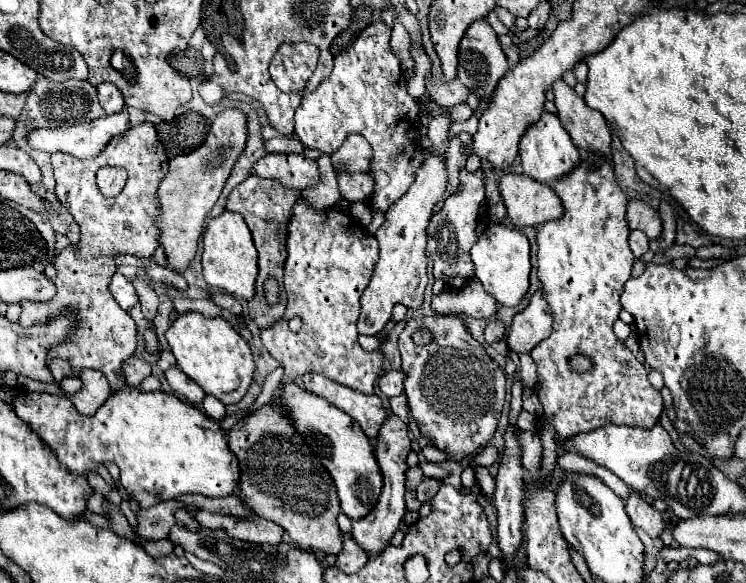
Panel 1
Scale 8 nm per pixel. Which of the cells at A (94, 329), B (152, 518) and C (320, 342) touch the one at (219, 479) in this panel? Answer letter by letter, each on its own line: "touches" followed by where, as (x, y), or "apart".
A: touches (119, 389)
B: touches (156, 503)
C: apart

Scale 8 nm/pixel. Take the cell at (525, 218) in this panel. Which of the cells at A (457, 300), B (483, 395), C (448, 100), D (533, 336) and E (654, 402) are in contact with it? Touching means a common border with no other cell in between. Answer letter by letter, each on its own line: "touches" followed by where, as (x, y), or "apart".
A: apart
B: apart
C: apart
D: apart
E: touches (561, 204)

